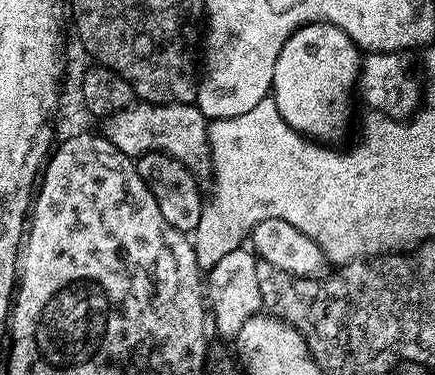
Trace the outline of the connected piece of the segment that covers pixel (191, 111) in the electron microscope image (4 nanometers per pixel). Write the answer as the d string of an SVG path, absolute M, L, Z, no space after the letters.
M131 104L101 123L101 133L120 152L146 156L151 152L180 160L199 179L211 177L208 120L194 104Z

